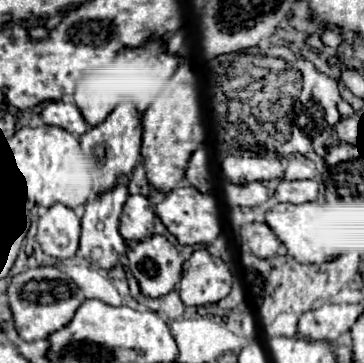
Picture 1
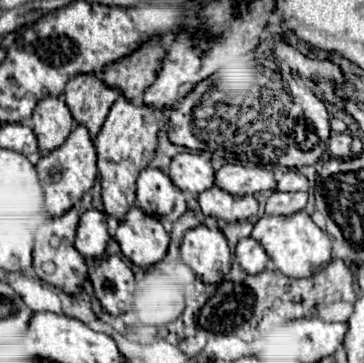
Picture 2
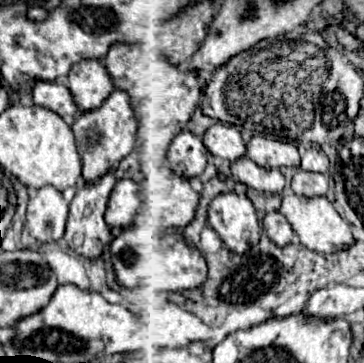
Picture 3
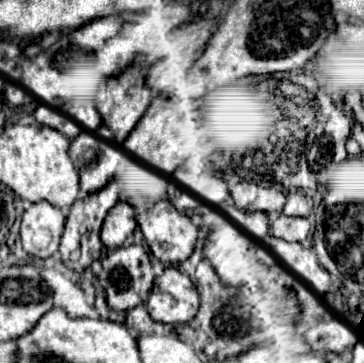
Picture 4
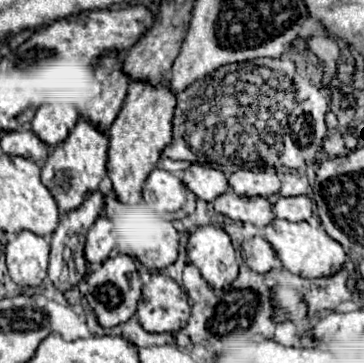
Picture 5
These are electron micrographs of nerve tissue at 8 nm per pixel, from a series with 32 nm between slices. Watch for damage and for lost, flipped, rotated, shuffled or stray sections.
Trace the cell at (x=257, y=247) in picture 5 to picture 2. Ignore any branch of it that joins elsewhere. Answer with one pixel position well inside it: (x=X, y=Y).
(x=251, y=255)

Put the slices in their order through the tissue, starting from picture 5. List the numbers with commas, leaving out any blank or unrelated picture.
5, 4, 1, 3, 2

